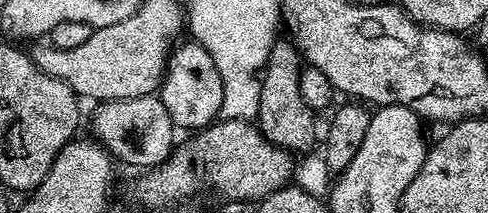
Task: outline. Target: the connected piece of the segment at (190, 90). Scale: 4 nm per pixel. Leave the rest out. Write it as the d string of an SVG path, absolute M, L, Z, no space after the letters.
M191 39L188 42L188 45L180 44L172 48L157 96L165 103L165 111L169 111L169 119L173 119L176 130L198 131L207 128L219 117L223 88L221 75L213 63L213 55L209 55L209 51L205 51L198 41Z

